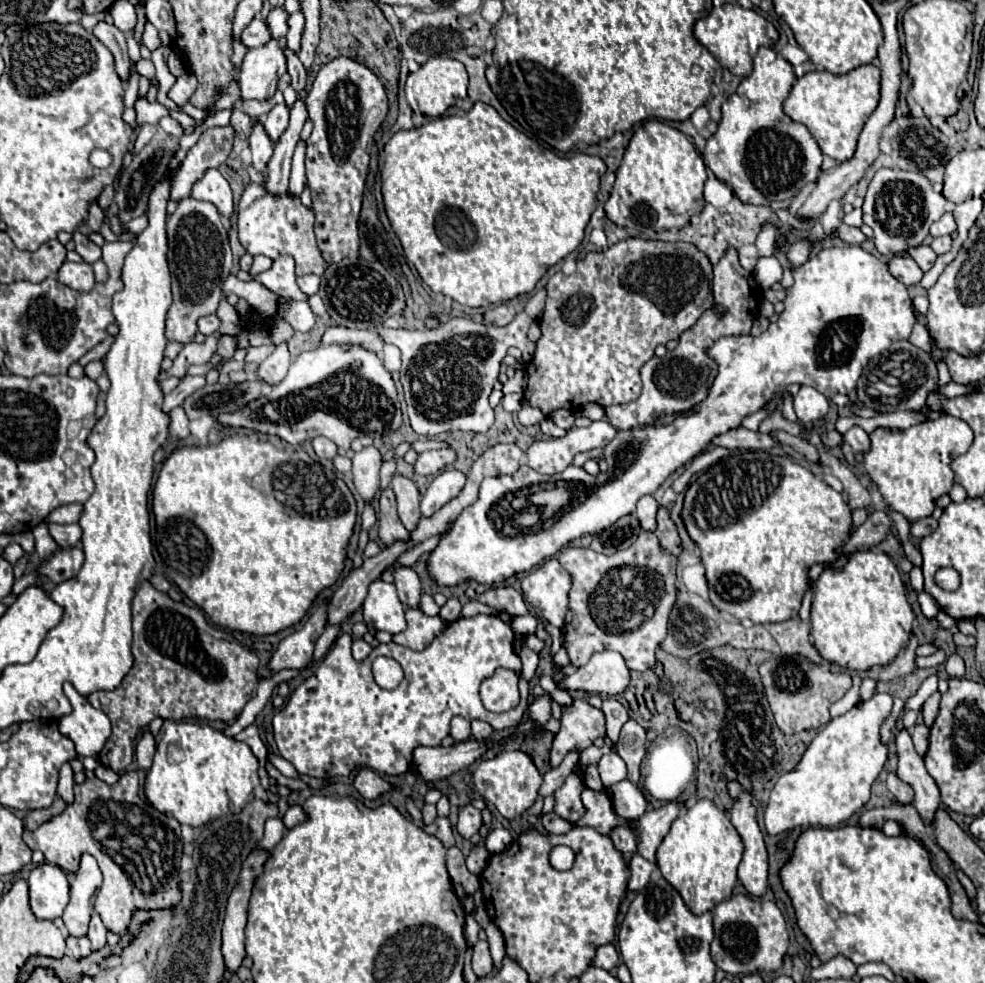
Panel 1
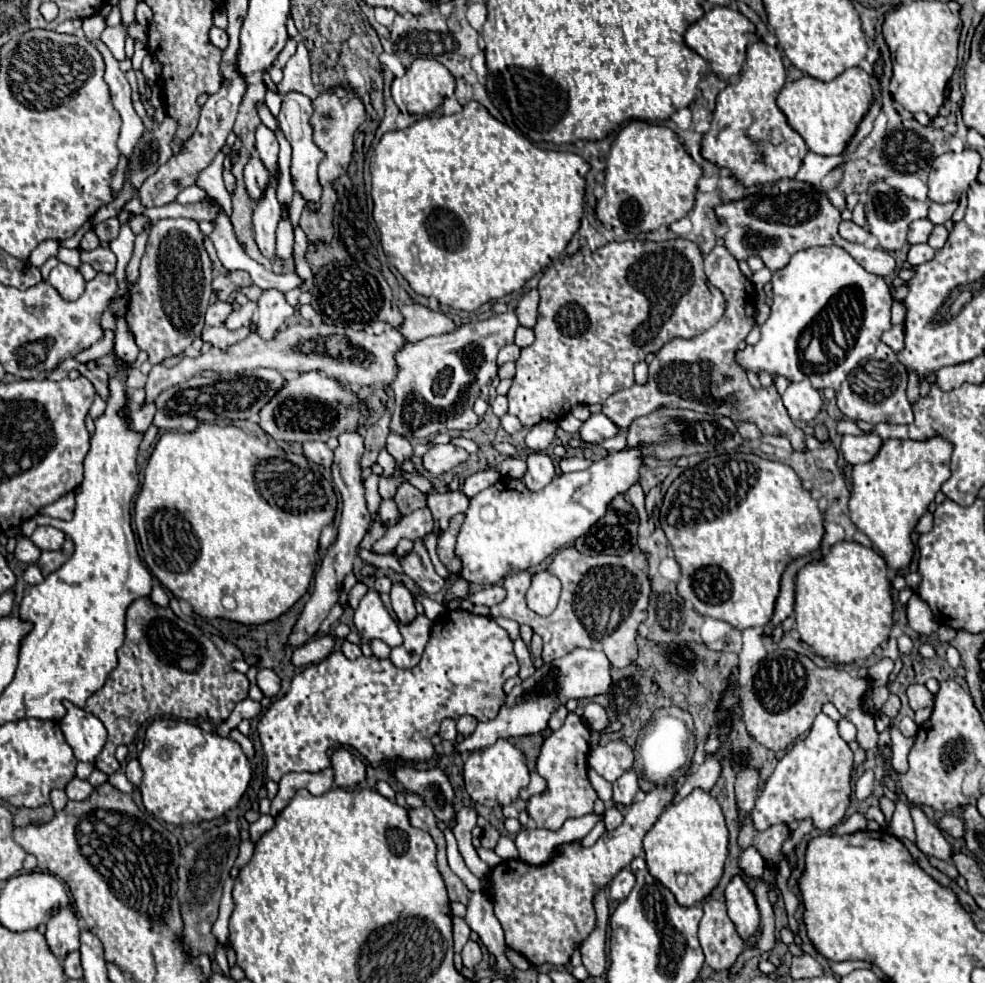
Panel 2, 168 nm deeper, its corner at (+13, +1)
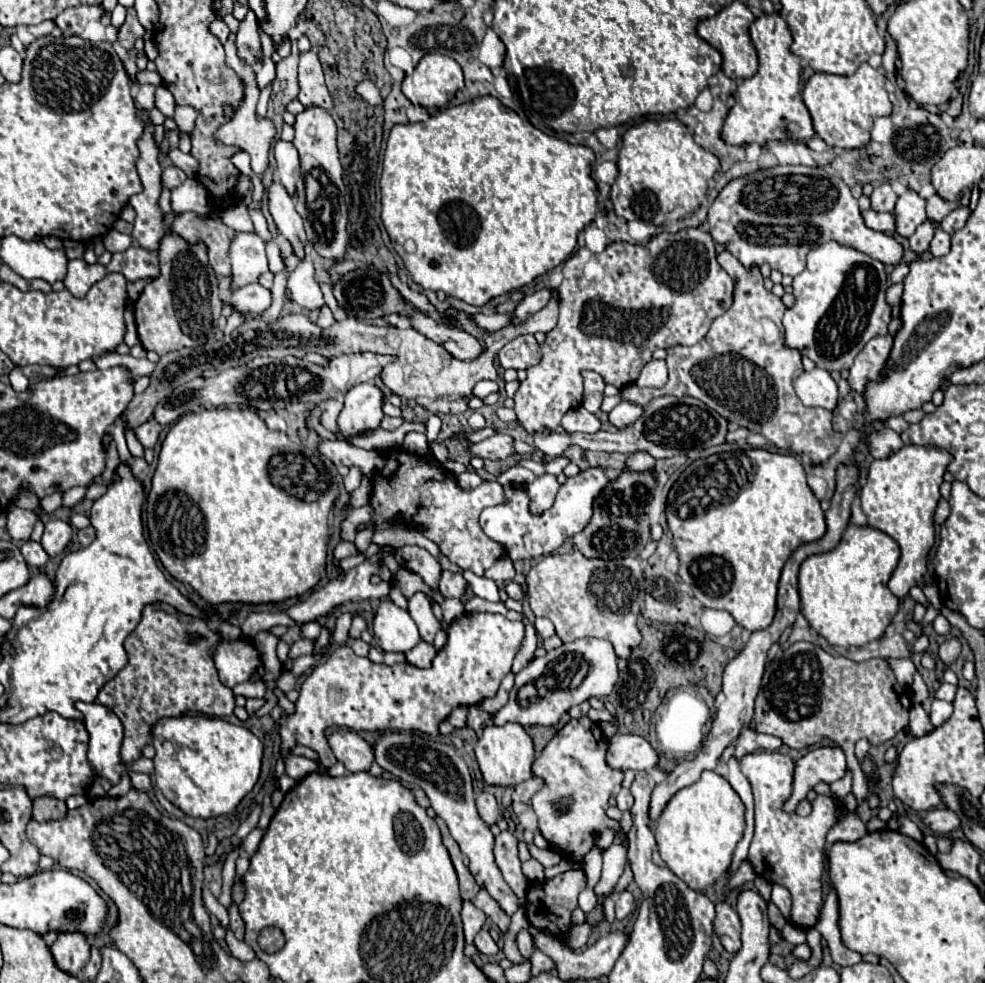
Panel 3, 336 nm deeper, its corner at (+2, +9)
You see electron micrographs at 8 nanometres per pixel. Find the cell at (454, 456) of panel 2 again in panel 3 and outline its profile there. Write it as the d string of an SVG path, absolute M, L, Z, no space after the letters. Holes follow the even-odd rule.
M493 435L489 439L483 439L479 443L469 443L467 451L481 457L481 459L505 459L513 455L513 445L509 435Z

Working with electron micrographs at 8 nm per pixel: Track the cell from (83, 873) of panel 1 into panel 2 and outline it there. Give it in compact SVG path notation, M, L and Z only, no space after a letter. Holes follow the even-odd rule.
M64 907L48 921L46 943L58 959L64 959L68 953L78 951L78 947L80 947L78 935L80 935L78 921L76 921L76 915L72 913L70 907Z

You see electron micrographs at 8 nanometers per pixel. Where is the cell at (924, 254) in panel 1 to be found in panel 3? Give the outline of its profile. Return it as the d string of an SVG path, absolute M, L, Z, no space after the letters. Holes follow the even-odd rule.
M937 229L937 233L935 233L935 237L933 237L933 241L931 241L931 245L929 245L929 253L933 255L933 257L941 257L941 255L947 255L949 253L949 247L951 247L951 237L943 231L943 229Z

